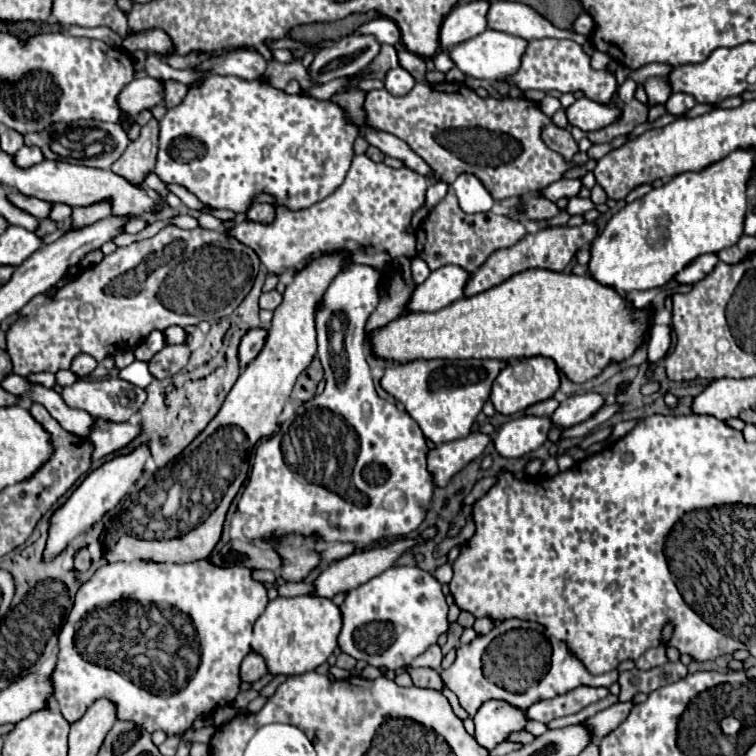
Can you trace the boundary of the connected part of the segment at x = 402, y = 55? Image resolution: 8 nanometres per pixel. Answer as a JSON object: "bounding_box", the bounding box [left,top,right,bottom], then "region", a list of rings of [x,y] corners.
{"bounding_box":[399,51,427,81],"region":[[[399,51],[399,65],[403,65],[403,69],[407,69],[417,81],[423,81],[423,75],[427,71],[423,57],[411,51]]]}

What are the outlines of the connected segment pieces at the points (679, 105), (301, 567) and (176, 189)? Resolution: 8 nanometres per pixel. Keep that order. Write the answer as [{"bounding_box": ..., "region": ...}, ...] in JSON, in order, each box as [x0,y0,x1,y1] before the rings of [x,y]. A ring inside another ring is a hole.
[{"bounding_box":[665,93,695,117],"region":[[[675,93],[665,103],[667,113],[671,113],[675,117],[683,117],[693,107],[695,107],[695,99],[691,95],[685,95],[685,93]]]},{"bounding_box":[279,537,321,581],"region":[[[285,537],[279,541],[279,553],[283,557],[283,577],[287,581],[303,581],[305,575],[321,563],[321,557],[315,551],[315,539],[303,537]]]},{"bounding_box":[165,183,205,209],"region":[[[173,183],[173,185],[165,185],[165,187],[167,187],[171,193],[175,193],[189,209],[201,209],[201,207],[205,207],[205,205],[201,205],[201,201],[199,201],[191,191],[187,191],[183,185],[175,185],[175,183]]]}]

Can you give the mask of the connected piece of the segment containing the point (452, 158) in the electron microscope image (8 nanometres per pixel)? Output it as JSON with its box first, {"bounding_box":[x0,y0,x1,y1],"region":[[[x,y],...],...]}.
{"bounding_box":[363,81,589,201],"region":[[[447,81],[435,83],[435,85],[417,83],[411,89],[411,93],[403,97],[395,97],[387,89],[373,89],[365,93],[363,111],[365,111],[367,127],[375,131],[385,131],[403,139],[419,157],[423,157],[429,163],[429,167],[441,177],[441,181],[453,183],[457,175],[469,171],[485,185],[485,189],[497,201],[507,199],[507,197],[525,197],[529,193],[535,193],[547,187],[549,183],[559,181],[569,169],[583,167],[589,161],[587,153],[581,153],[581,151],[575,153],[571,161],[567,161],[545,145],[545,141],[541,139],[541,131],[545,125],[551,125],[551,117],[547,117],[535,101],[527,97],[495,99],[491,95],[483,99],[475,93],[475,89],[467,87],[465,83],[447,83]]]}

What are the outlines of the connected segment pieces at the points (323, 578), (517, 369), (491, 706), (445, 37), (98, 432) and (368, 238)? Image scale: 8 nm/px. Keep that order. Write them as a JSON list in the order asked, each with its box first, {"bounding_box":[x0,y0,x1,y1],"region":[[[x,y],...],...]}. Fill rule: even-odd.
[{"bounding_box":[315,539,421,597],"region":[[[397,539],[387,547],[373,547],[357,551],[341,561],[331,563],[315,581],[315,593],[321,597],[333,597],[339,591],[351,591],[371,577],[383,573],[393,565],[393,561],[407,549],[411,549],[421,539]]]},{"bounding_box":[489,357,559,415],"region":[[[529,357],[529,359],[511,361],[501,369],[497,379],[493,381],[489,399],[501,415],[515,415],[525,411],[529,405],[553,397],[557,389],[559,389],[559,371],[555,367],[555,361],[551,361],[549,357]]]},{"bounding_box":[473,699,527,749],"region":[[[491,699],[479,707],[473,721],[477,743],[485,749],[493,749],[495,745],[503,743],[509,733],[523,729],[527,717],[523,717],[521,709],[515,709],[505,701]]]},{"bounding_box":[439,1,489,51],"region":[[[473,1],[467,5],[455,5],[451,13],[443,19],[439,31],[439,45],[441,51],[451,51],[459,43],[483,33],[487,29],[485,13],[489,9],[487,1]]]},{"bounding_box":[89,421,139,461],"region":[[[95,421],[91,425],[89,441],[93,443],[93,455],[91,459],[97,461],[101,457],[107,457],[125,445],[131,443],[139,433],[139,423],[125,421],[125,423],[111,423],[111,421]]]},{"bounding_box":[229,155,427,279],"region":[[[355,155],[343,185],[327,199],[301,211],[277,209],[271,225],[243,221],[229,235],[255,249],[267,271],[281,279],[293,277],[311,259],[335,249],[385,249],[393,259],[415,257],[415,235],[407,235],[405,229],[411,225],[413,213],[423,205],[425,189],[427,179],[407,167],[393,169],[371,161],[367,155]]]}]

